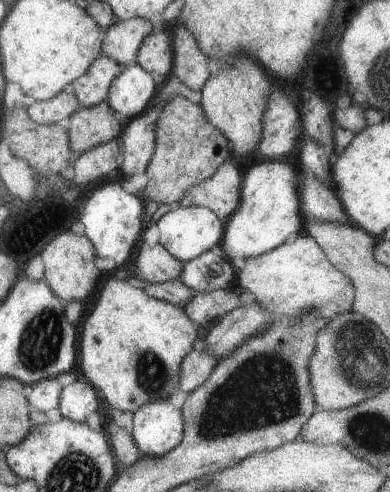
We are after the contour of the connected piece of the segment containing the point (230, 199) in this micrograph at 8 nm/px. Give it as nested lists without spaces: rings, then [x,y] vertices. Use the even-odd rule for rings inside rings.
[[[228,159],[210,179],[192,185],[178,205],[210,209],[226,223],[240,205],[242,180],[238,167]]]

